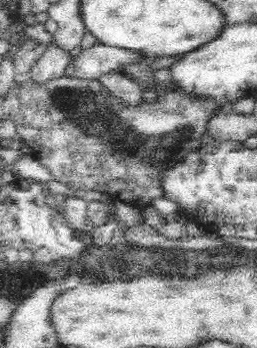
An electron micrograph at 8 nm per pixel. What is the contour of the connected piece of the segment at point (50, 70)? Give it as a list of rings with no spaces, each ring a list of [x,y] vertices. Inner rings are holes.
[[[53,39],[45,44],[45,50],[39,55],[27,77],[37,82],[64,77],[66,67],[70,65],[70,50],[58,46]]]

